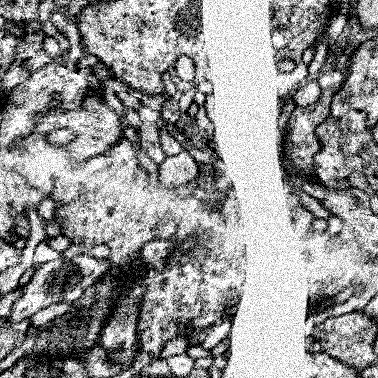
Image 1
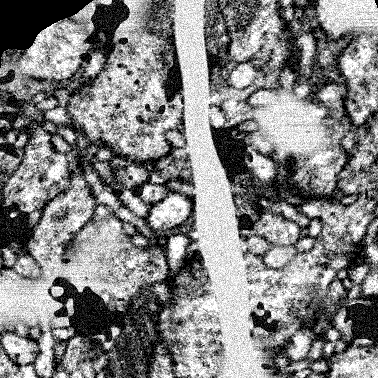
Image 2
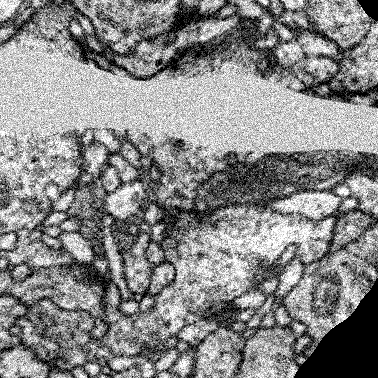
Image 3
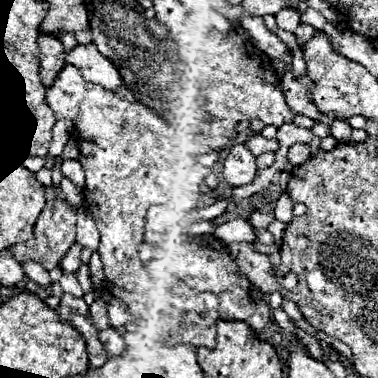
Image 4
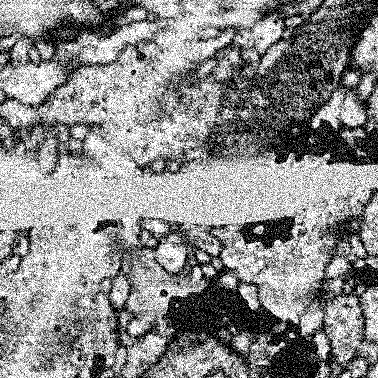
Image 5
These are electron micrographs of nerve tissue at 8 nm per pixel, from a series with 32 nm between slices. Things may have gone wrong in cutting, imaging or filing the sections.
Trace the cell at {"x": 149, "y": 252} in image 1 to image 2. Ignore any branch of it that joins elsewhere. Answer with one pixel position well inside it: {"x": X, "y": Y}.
{"x": 162, "y": 290}

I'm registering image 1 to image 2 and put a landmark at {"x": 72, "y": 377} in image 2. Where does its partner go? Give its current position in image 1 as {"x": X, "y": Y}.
{"x": 26, "y": 298}

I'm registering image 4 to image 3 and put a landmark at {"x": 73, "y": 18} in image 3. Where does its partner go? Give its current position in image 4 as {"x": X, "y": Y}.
{"x": 372, "y": 130}

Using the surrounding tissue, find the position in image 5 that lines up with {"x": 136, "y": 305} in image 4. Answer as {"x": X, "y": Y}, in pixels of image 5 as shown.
{"x": 254, "y": 377}

